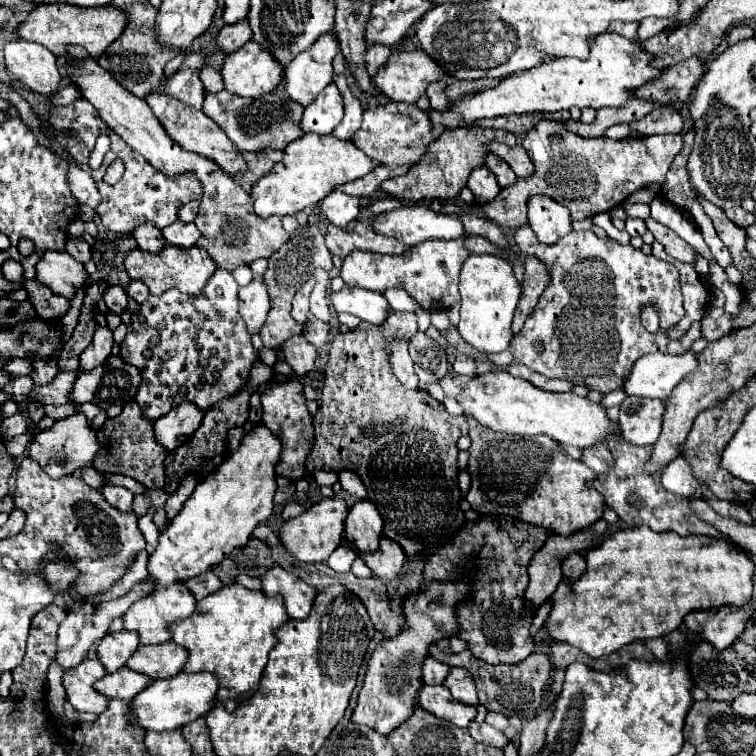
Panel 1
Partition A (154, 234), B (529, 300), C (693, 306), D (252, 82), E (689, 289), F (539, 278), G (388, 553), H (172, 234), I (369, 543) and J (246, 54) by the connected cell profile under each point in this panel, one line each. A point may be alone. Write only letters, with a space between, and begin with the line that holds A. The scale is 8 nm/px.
A
B F
C E
D J
G
H
I

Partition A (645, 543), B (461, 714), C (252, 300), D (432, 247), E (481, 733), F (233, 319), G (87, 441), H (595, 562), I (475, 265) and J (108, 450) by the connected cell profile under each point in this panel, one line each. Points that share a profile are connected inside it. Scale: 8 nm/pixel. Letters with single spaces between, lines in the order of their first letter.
A H
B
C
D
E
F
G
I
J

